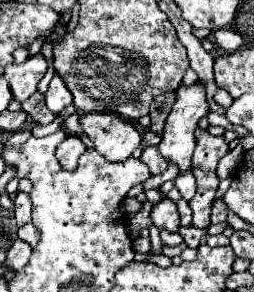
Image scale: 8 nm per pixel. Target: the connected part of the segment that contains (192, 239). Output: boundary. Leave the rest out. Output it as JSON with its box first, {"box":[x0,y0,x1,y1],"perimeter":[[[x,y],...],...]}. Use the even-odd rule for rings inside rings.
{"box":[179,226,205,248],"perimeter":[[[193,226],[179,228],[179,234],[183,238],[183,241],[189,248],[198,248],[200,245],[200,240],[205,236],[205,232],[203,230],[197,230]]]}

